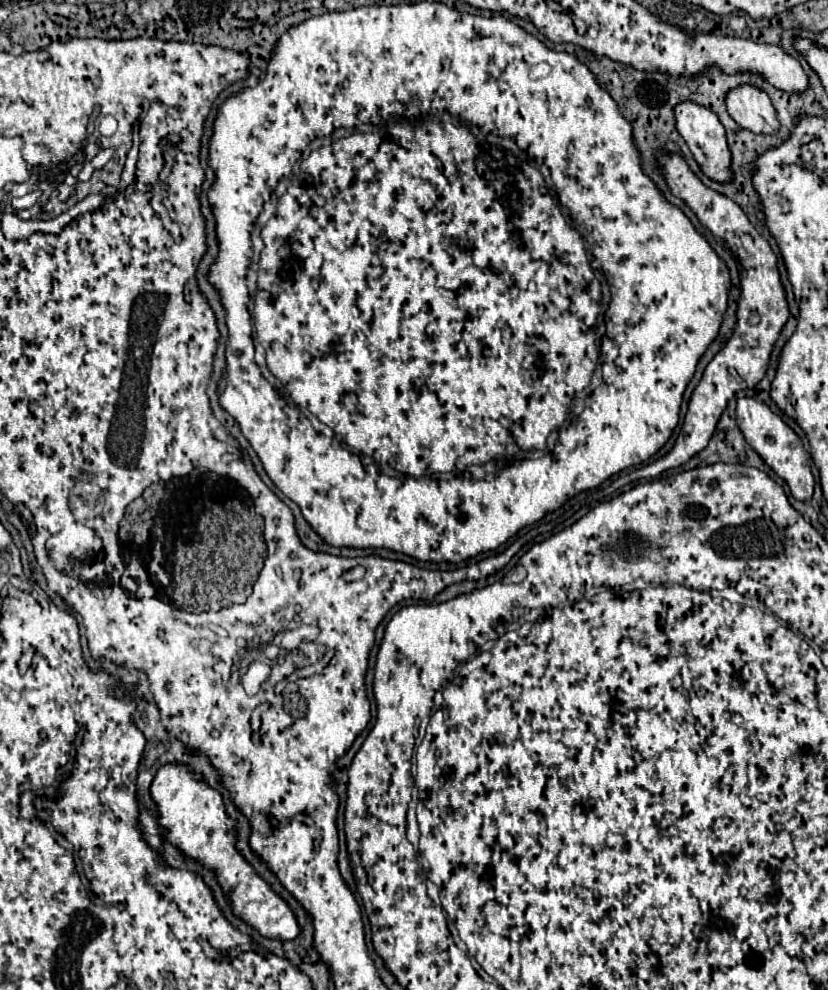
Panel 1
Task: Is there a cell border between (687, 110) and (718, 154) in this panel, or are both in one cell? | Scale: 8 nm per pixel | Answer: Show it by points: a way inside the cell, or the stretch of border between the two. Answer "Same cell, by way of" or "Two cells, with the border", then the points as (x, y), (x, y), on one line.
Same cell, by way of (717, 153)

